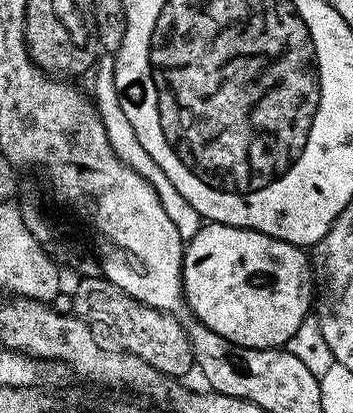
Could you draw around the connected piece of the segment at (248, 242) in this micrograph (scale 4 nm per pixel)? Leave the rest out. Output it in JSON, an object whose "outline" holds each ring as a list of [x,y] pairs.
{"outline":[[[210,221],[202,224],[204,227],[195,236],[186,240],[183,248],[183,295],[187,299],[187,307],[200,319],[213,333],[225,337],[229,342],[238,347],[252,347],[258,351],[270,351],[282,348],[293,337],[293,333],[301,328],[301,323],[312,314],[313,311],[313,268],[308,252],[301,247],[295,247],[292,243],[281,241],[277,237],[269,237],[260,231],[234,227],[224,223],[212,223]]]}

